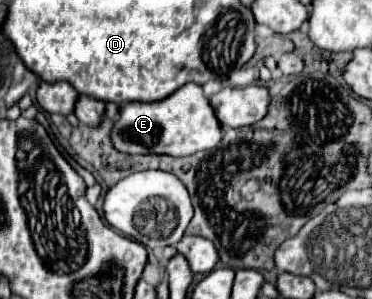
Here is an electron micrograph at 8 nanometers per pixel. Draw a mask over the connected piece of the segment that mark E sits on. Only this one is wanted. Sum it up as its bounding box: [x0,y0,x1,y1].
[112,84,222,156]

